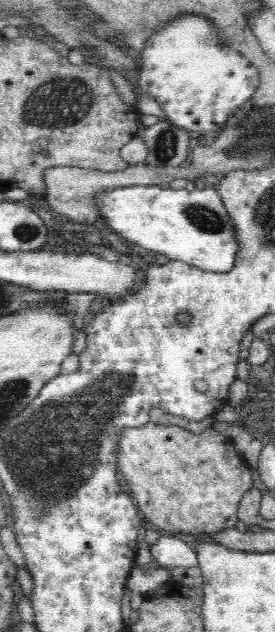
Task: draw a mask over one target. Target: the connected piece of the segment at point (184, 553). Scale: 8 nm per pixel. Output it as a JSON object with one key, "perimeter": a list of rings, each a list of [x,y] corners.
{"perimeter":[[[182,536],[160,537],[149,549],[152,559],[156,559],[158,567],[194,567],[199,560],[191,543]]]}

